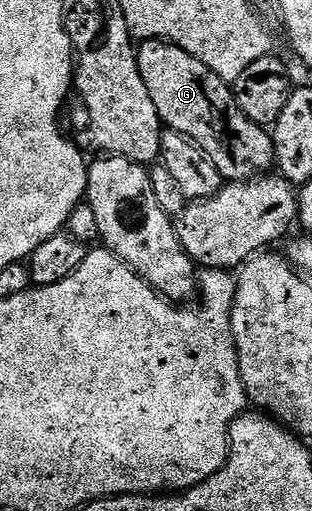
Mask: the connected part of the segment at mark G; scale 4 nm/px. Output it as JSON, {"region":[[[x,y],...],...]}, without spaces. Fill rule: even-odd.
{"region":[[[146,40],[137,47],[140,76],[144,76],[144,85],[148,87],[148,96],[152,96],[152,104],[156,104],[156,112],[162,117],[165,129],[175,130],[187,140],[193,142],[199,150],[203,150],[208,160],[222,174],[227,183],[249,182],[265,175],[269,166],[275,165],[274,140],[271,131],[265,126],[257,126],[238,106],[234,98],[231,83],[226,82],[212,68],[196,60],[184,48],[173,46],[171,42]]]}

